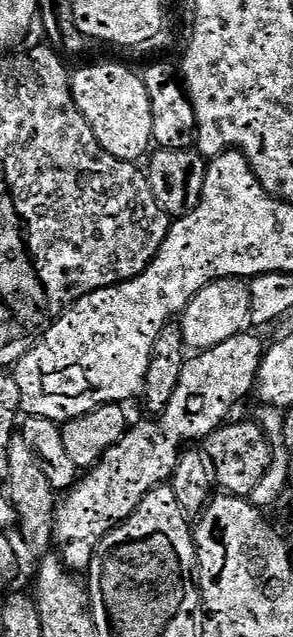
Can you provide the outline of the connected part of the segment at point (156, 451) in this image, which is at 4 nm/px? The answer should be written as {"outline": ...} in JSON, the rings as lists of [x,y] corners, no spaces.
{"outline":[[[244,331],[217,347],[196,352],[192,361],[184,360],[173,399],[169,399],[167,408],[157,419],[132,424],[124,437],[62,494],[55,510],[53,541],[56,546],[59,544],[58,556],[68,569],[87,570],[97,543],[105,539],[109,530],[129,519],[149,490],[170,482],[186,441],[202,442],[232,416],[231,408],[239,397],[250,389],[252,392],[264,352],[264,342],[259,342],[251,331]]]}

